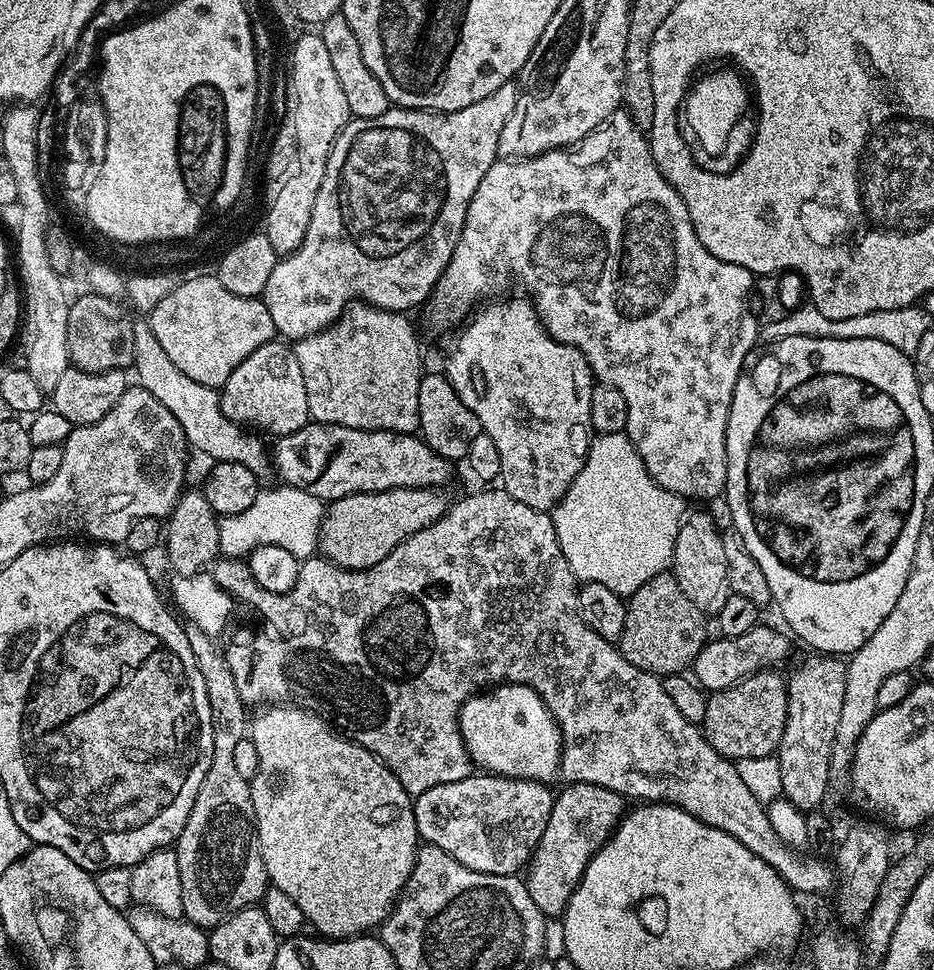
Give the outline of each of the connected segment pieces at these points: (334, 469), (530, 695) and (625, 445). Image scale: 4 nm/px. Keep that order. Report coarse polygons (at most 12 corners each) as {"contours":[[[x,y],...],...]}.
{"contours":[[[309,422],[275,441],[283,483],[325,502],[440,488],[419,435]],[[529,684],[467,697],[458,736],[485,773],[548,782],[560,728]],[[624,432],[550,515],[577,581],[621,598],[669,567],[682,516]]]}

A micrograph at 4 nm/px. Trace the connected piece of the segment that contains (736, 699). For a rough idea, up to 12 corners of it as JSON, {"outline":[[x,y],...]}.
{"outline":[[755,672],[707,697],[702,731],[735,762],[779,749],[788,682]]}

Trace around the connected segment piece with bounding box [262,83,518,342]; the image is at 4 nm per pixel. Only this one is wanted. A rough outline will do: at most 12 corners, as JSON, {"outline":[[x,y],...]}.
{"outline":[[515,83],[349,119],[264,305],[427,301],[500,156]]}

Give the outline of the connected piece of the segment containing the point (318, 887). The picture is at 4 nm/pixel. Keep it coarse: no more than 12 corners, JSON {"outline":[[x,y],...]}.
{"outline":[[268,706],[252,815],[321,937],[384,923],[416,865],[402,782]]}

